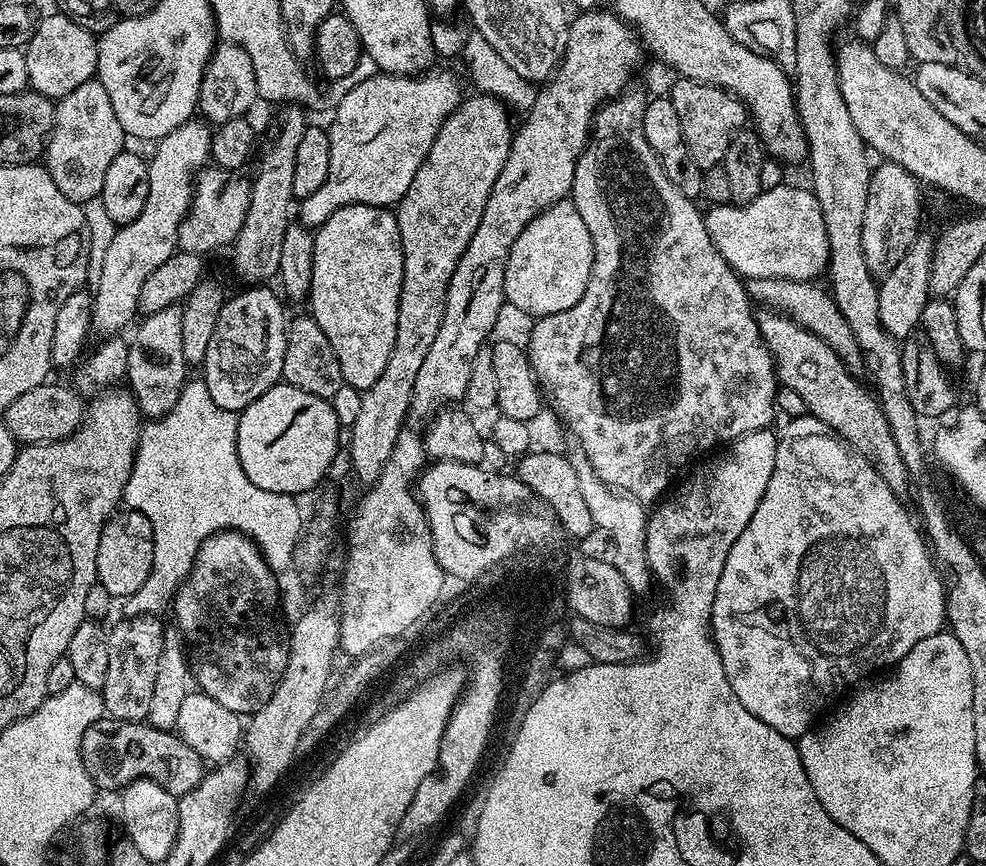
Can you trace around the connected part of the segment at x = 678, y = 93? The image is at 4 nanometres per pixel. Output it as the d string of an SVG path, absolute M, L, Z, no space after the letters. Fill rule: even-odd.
M683 78L675 81L677 84L670 91L670 98L674 102L674 111L678 114L678 122L682 122L682 138L686 138L686 146L690 146L690 155L698 166L708 169L719 165L726 154L726 146L730 146L730 138L734 138L736 132L745 127L746 109L736 97L724 91L722 88L715 88L713 84L703 84L697 80L685 80Z

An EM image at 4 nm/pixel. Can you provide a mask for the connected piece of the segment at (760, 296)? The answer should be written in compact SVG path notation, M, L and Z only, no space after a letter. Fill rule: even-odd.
M783 276L782 278L748 280L746 287L749 297L757 305L764 304L760 306L789 316L802 327L818 334L818 338L822 338L822 342L826 342L826 346L830 346L830 350L837 352L849 369L856 370L856 367L859 369L862 357L858 342L854 338L854 330L850 330L850 322L846 322L846 318L842 318L842 310L838 310L831 291L824 286L819 288L818 285L819 283L807 280L788 280Z

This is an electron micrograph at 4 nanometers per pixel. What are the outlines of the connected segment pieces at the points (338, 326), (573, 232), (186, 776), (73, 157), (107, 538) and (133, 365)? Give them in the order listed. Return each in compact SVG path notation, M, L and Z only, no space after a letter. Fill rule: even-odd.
M369 204L342 206L342 210L334 210L324 225L315 229L313 244L310 315L316 319L318 326L322 326L322 334L330 338L330 346L334 346L345 385L359 390L374 386L390 359L390 350L394 350L394 334L398 334L398 302L402 294L404 255L396 213L391 207L379 208Z
M571 199L559 200L535 216L526 230L518 234L506 262L504 299L531 318L562 314L562 310L570 310L586 294L593 262L594 246L582 214L578 214Z
M95 720L82 734L82 762L97 789L119 790L136 780L155 780L174 797L181 797L202 782L206 761L195 753L175 731L160 732L147 722Z
M99 78L82 82L78 90L70 90L55 105L56 123L48 135L48 147L44 150L42 163L48 169L54 186L66 194L75 204L99 197L106 169L120 152L125 151L126 137L114 106L110 106L110 94Z
M124 510L113 515L99 536L96 559L97 581L105 587L114 600L123 600L137 593L153 568L153 528L144 514Z
M180 304L166 306L166 310L158 310L158 314L143 317L135 328L136 337L126 348L126 384L140 407L141 417L159 418L171 410L174 402L178 402L178 394L190 376L190 365L182 354L182 307Z

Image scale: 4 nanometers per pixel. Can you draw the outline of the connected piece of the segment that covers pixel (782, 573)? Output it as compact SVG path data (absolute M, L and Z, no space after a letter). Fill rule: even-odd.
M803 415L790 421L785 426L784 433L779 433L774 474L770 474L770 482L766 482L766 494L762 494L762 502L758 502L754 518L750 518L746 530L738 534L738 542L734 542L734 546L730 546L730 554L726 554L726 566L722 566L722 578L718 578L711 618L712 638L722 658L722 670L726 670L726 678L730 678L730 687L734 694L738 694L738 702L742 702L742 706L746 706L746 710L750 710L754 718L766 722L766 726L789 738L799 738L813 727L817 723L816 715L839 692L847 693L853 686L867 681L873 674L891 669L902 658L906 658L906 654L910 654L910 650L914 650L914 646L918 646L922 638L938 634L946 624L946 584L913 513L911 516L904 509L905 501L896 496L894 490L886 486L886 482L882 482L882 474L878 474L878 470L874 470L874 466L870 466L870 462L866 462L862 454L852 449L847 440L832 432L830 426L823 424L817 416Z

